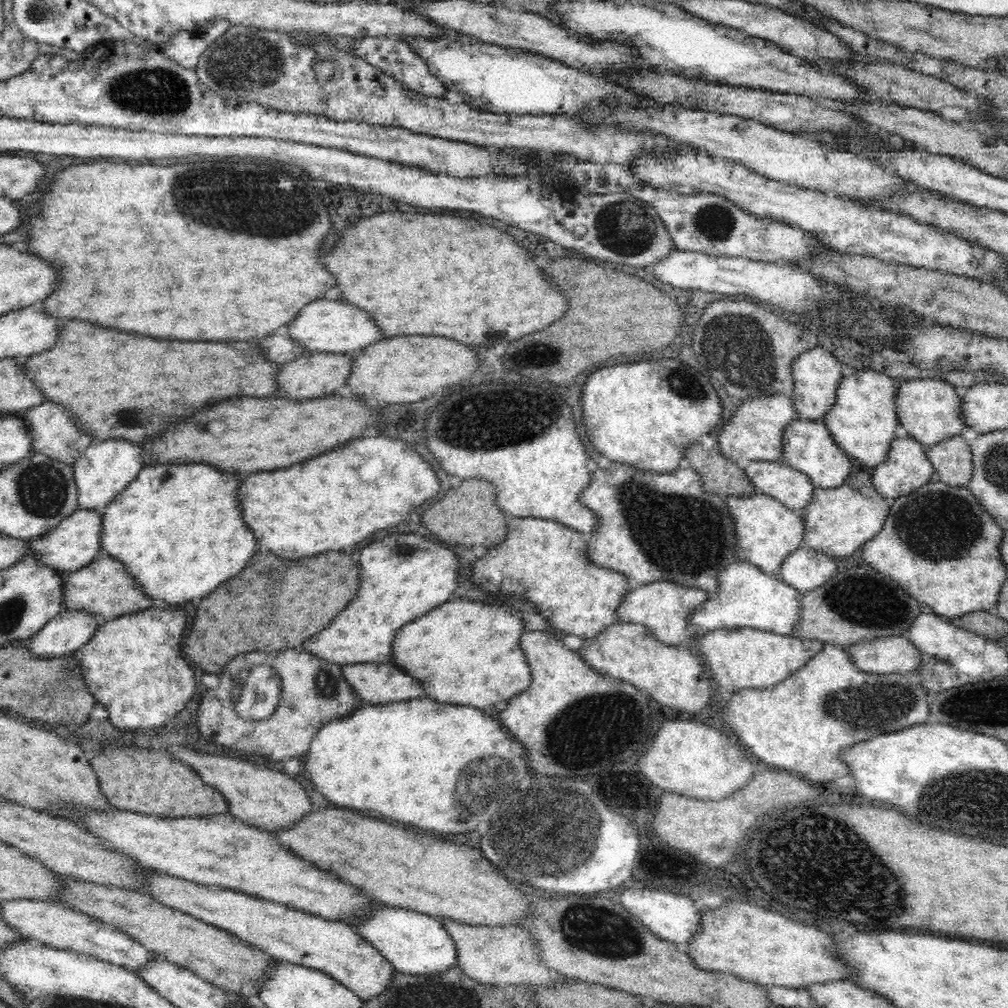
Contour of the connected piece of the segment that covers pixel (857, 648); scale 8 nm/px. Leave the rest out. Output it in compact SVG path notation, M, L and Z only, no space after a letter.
M906 636L874 638L846 647L854 665L861 671L872 674L900 673L914 677L921 664L920 649Z

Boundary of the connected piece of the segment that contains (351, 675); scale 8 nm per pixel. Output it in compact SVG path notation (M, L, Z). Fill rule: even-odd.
M362 663L342 666L348 682L354 686L357 696L368 704L406 702L422 699L424 688L416 678L404 674L392 663Z

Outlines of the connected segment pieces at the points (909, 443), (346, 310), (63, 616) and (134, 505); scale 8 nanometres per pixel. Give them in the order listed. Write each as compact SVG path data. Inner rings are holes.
M912 437L896 439L889 447L888 458L875 466L872 476L873 485L890 506L901 495L912 494L921 486L926 486L926 484L935 480L936 472L925 450L926 447Z
M318 300L308 304L292 322L290 334L310 353L344 353L353 357L373 343L380 342L380 338L386 338L380 334L380 328L372 322L370 314L364 314L364 310L348 306L348 302L342 300Z
M62 608L62 612L45 624L28 644L38 657L75 654L101 625L94 613L84 609Z
M204 462L146 464L136 480L108 504L102 516L101 550L120 560L133 580L153 599L186 602L208 596L224 580L234 578L248 566L256 552L256 536L240 518L240 500L236 498L240 482L240 474L216 470L216 466Z

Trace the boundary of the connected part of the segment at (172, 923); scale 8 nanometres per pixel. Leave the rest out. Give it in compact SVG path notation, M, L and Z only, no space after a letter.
M55 873L55 876L62 882L62 889L52 902L64 909L78 911L122 930L157 958L177 964L227 993L246 998L258 995L262 989L263 974L274 959L236 935L192 918L182 911L166 907L146 894L124 890L120 886L104 886L92 881L78 880L60 873Z

